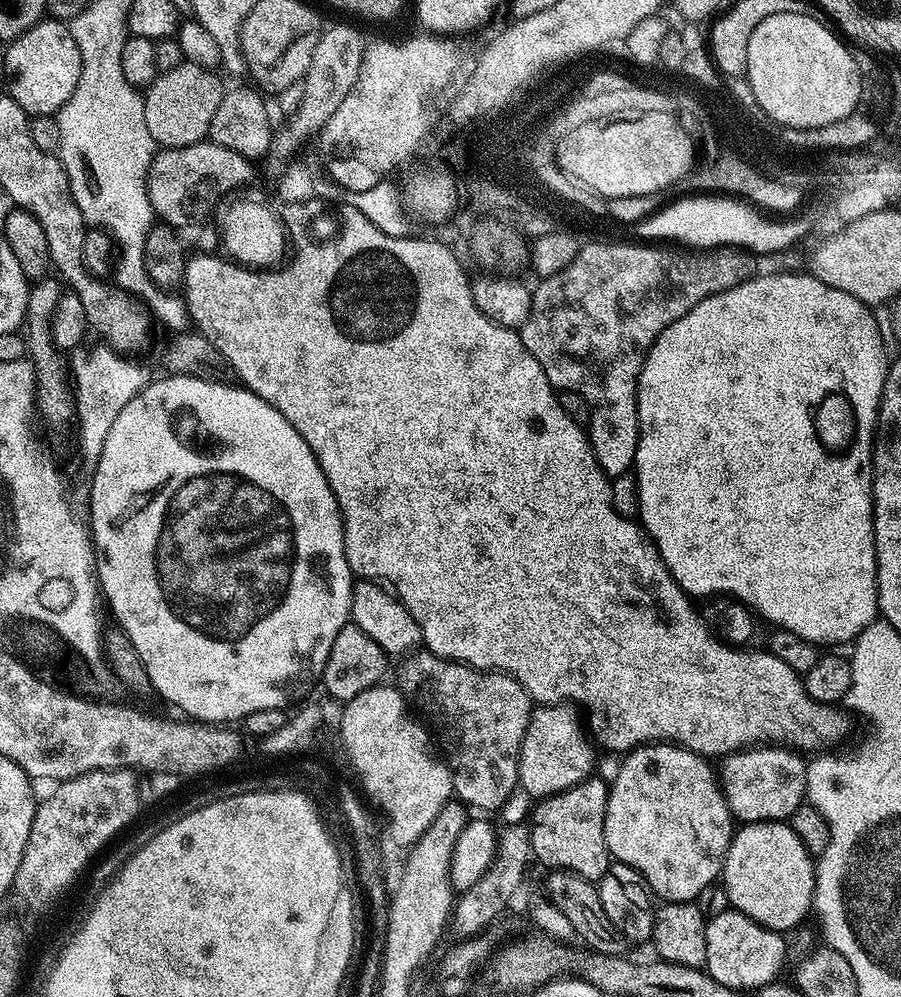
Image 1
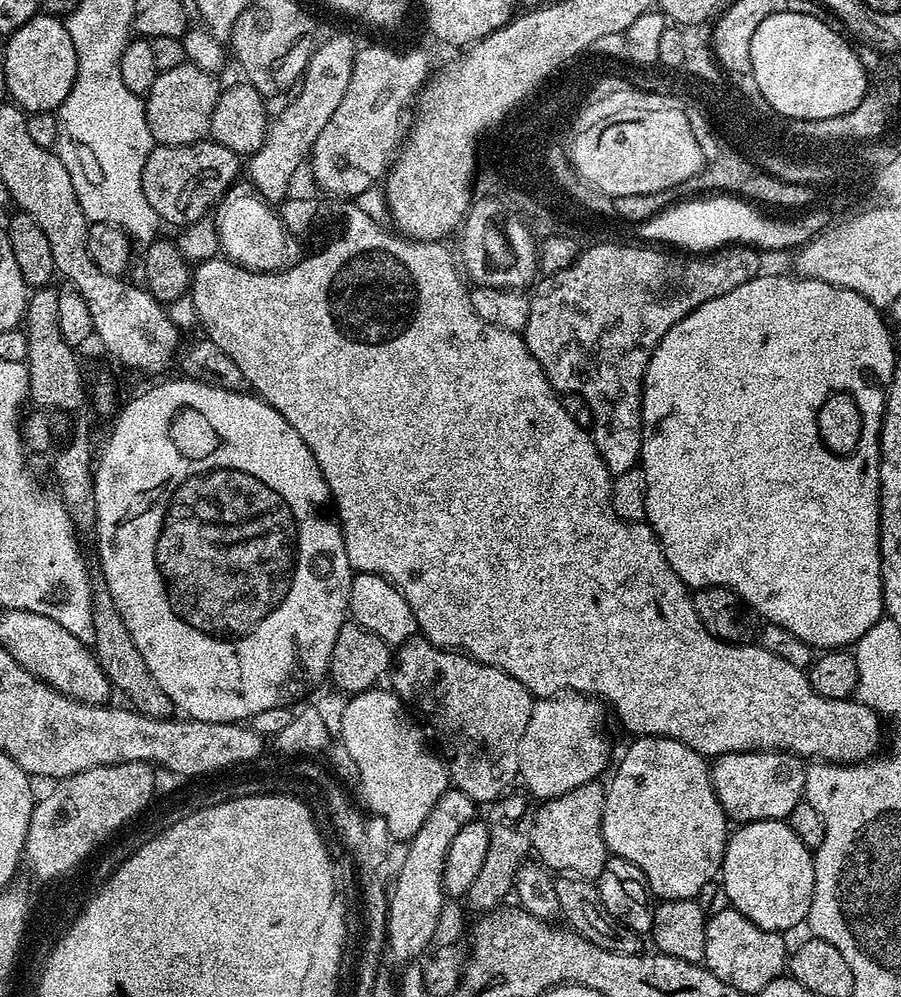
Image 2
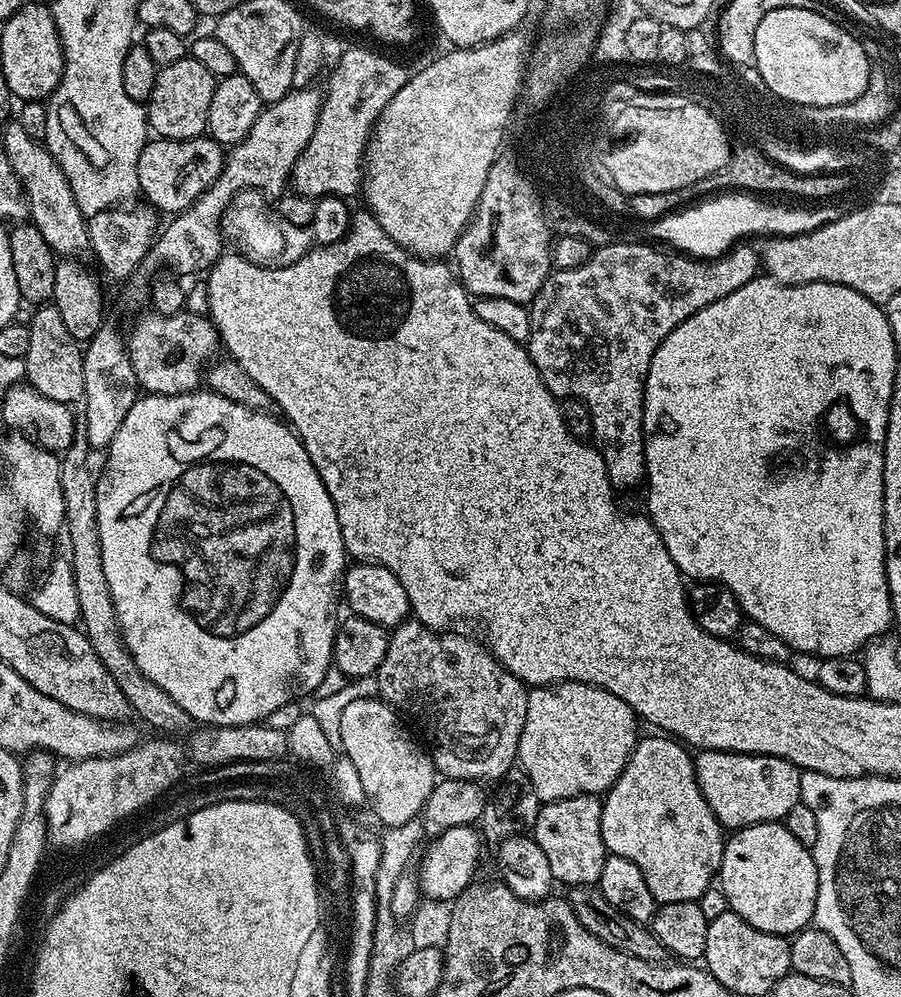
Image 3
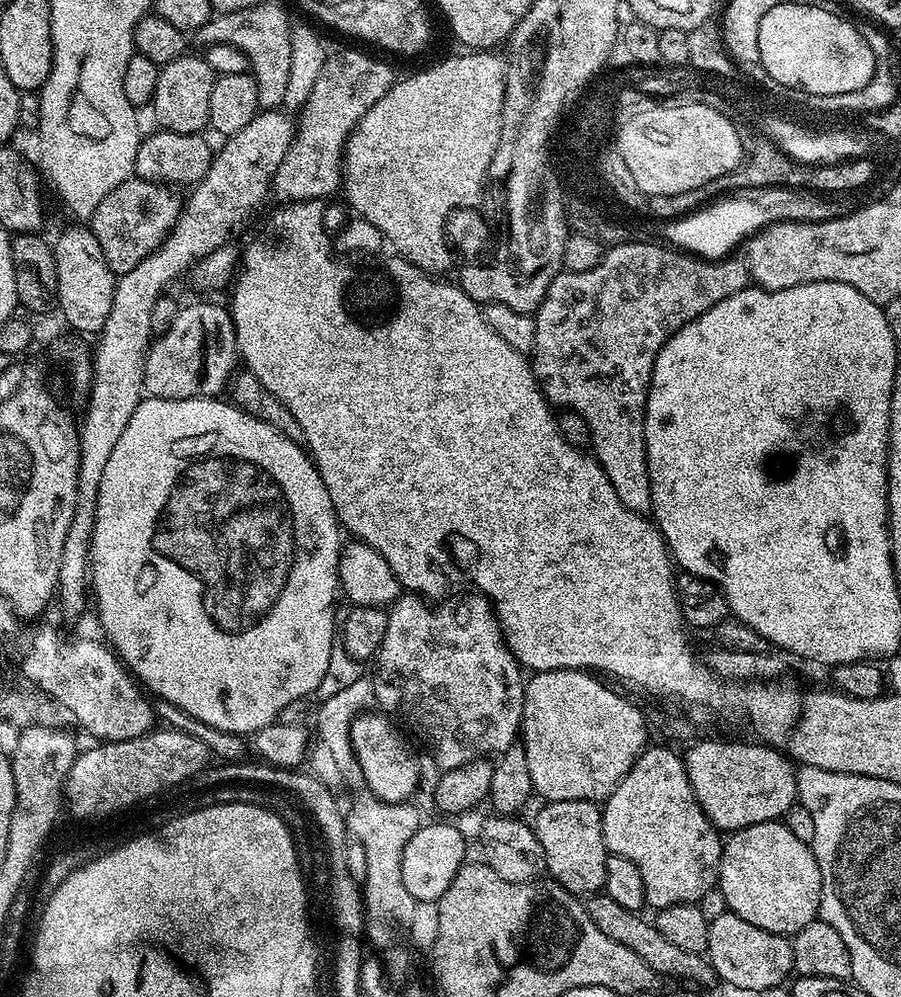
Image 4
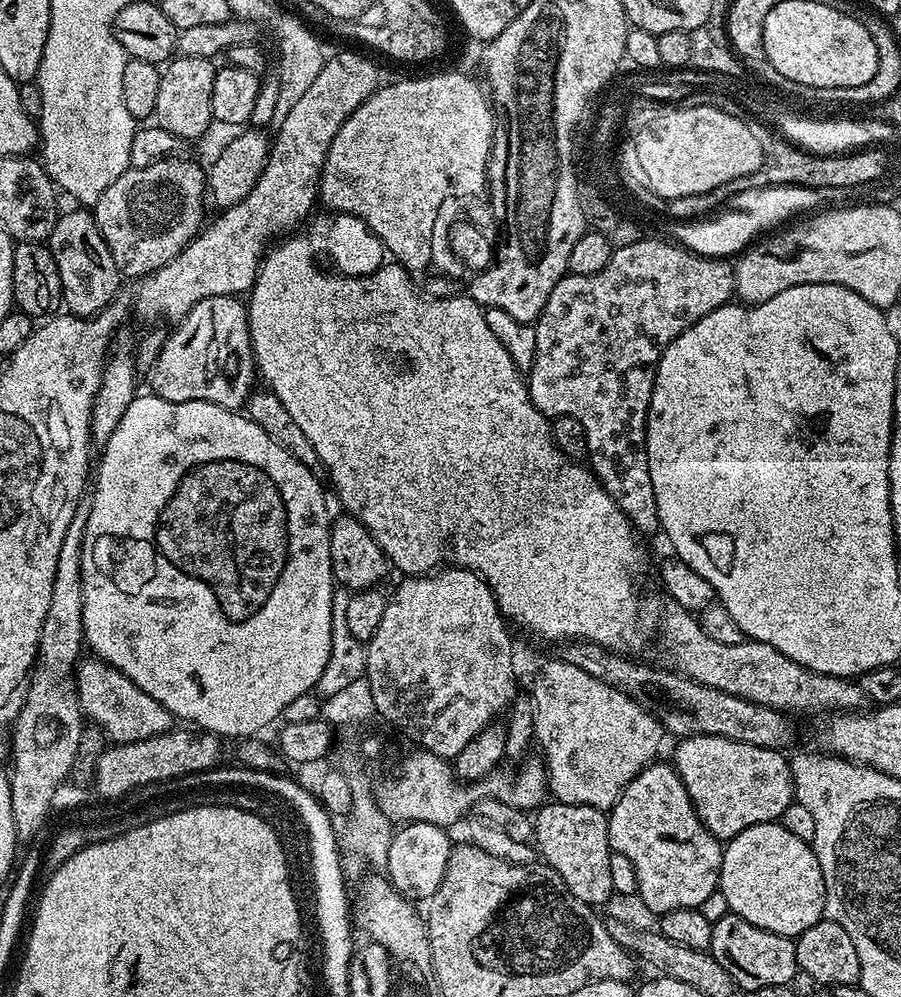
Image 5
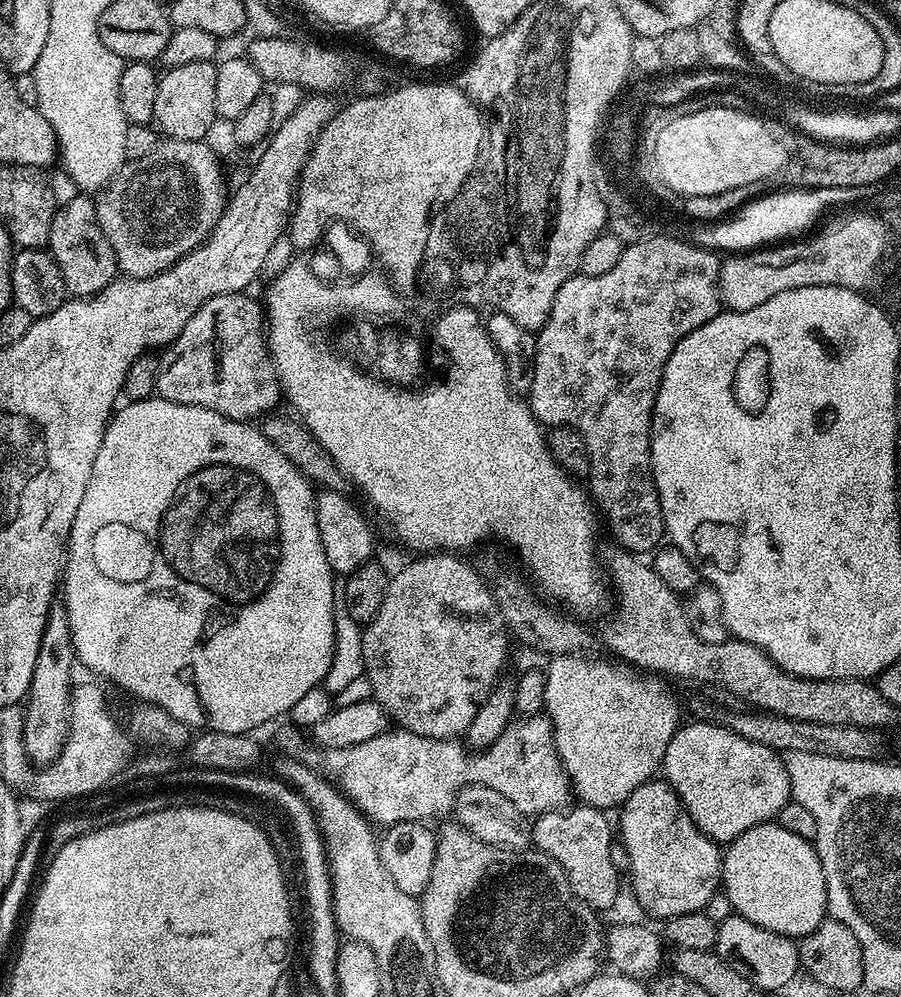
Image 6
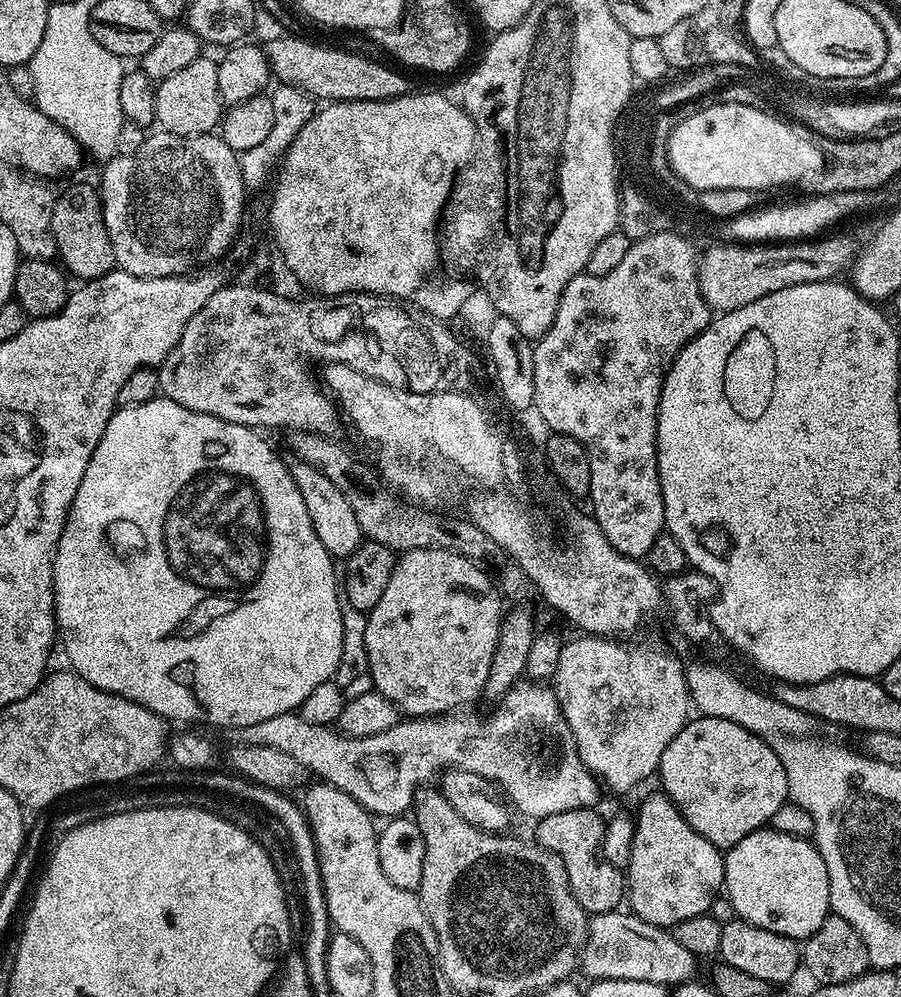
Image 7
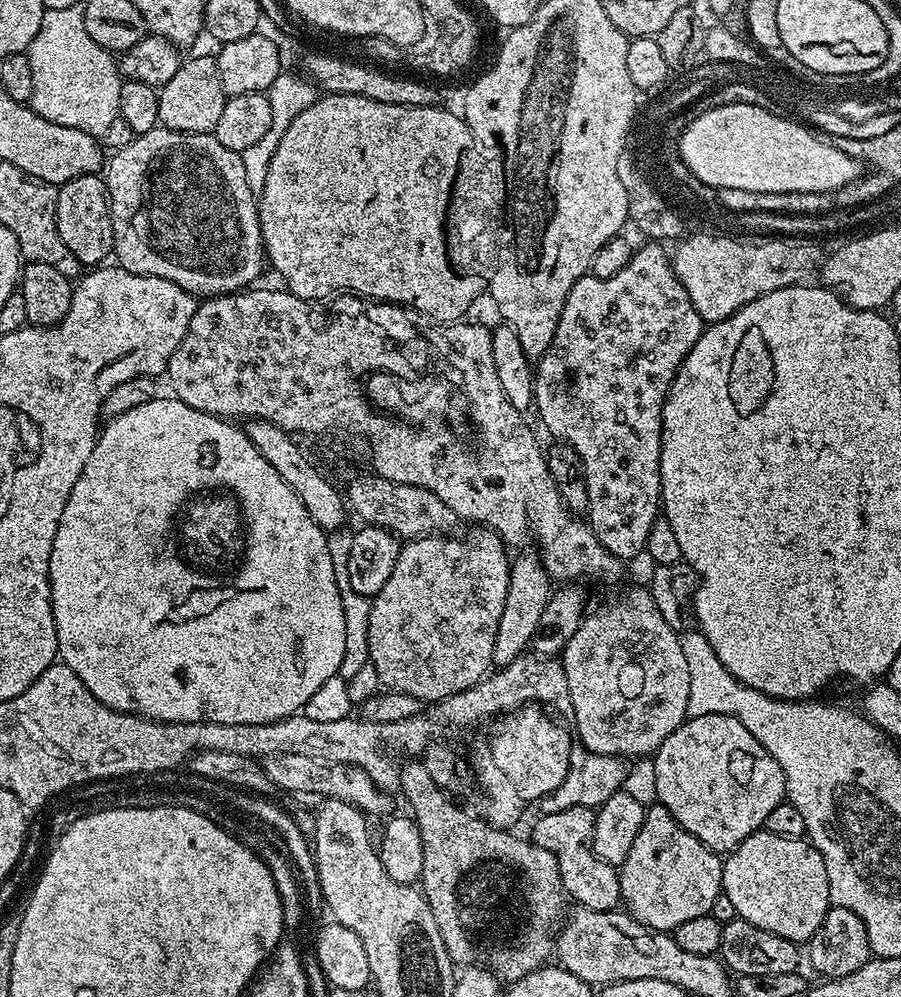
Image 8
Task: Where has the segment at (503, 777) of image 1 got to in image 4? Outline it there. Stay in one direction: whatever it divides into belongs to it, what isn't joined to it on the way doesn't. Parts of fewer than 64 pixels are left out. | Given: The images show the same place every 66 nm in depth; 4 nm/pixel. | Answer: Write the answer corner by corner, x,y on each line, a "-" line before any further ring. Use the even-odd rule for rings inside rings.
419,594
401,595
387,609
386,638
382,638
382,646
374,657
376,676
371,681
379,711
399,721
413,737
416,735
432,751
440,770
501,754
517,743
524,723
526,680
522,669
508,649
491,600
471,595
453,604
440,602
435,606

